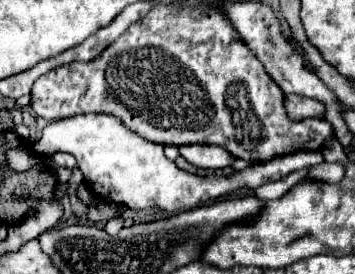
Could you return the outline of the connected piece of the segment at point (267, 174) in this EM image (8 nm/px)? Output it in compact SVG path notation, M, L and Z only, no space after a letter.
M79 114L71 118L63 118L51 122L43 128L41 138L33 142L33 150L39 154L55 154L69 152L77 158L77 166L81 168L85 182L89 188L105 202L125 204L129 208L149 208L157 206L167 214L187 212L205 202L211 202L223 194L229 194L241 186L257 188L265 182L279 180L293 170L311 168L323 162L323 154L315 152L293 152L289 156L277 156L273 160L265 160L255 164L253 168L241 170L231 178L219 176L195 176L179 170L171 160L165 158L163 146L147 142L133 132L129 132L117 118L105 114Z

